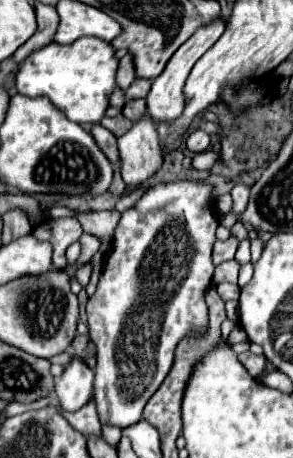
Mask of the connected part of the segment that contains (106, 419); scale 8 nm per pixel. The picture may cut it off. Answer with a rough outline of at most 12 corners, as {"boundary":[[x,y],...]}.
{"boundary":[[212,187],[122,213],[86,303],[104,425],[138,423],[208,321]]}

